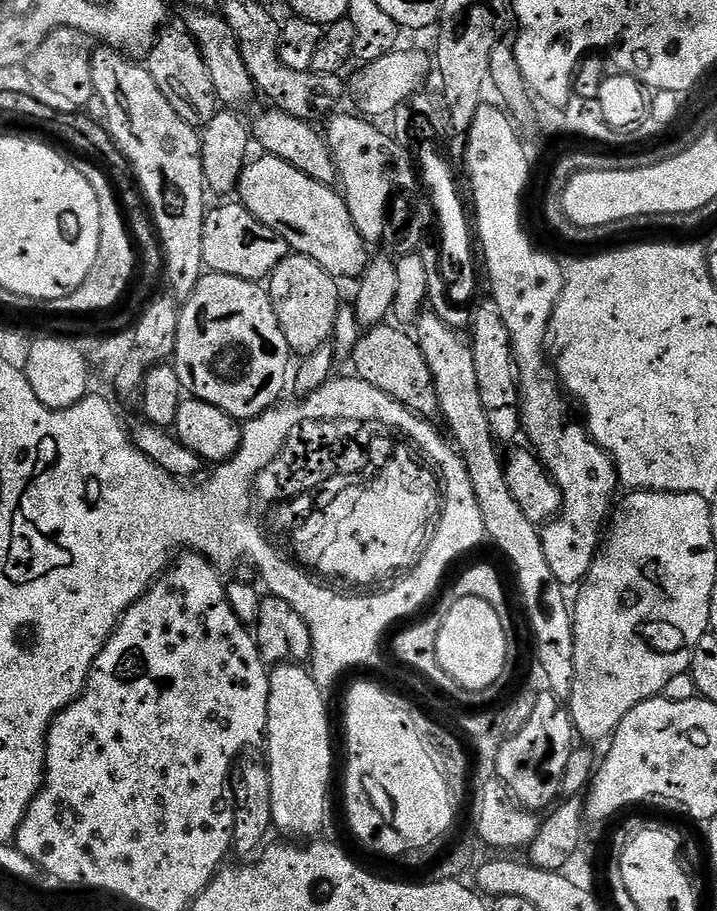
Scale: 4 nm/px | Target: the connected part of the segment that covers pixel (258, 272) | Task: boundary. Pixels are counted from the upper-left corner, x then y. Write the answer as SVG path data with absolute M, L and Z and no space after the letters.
M239 202L224 204L207 213L202 230L202 258L205 269L237 276L243 280L267 281L290 254L288 244L270 226L266 226Z

